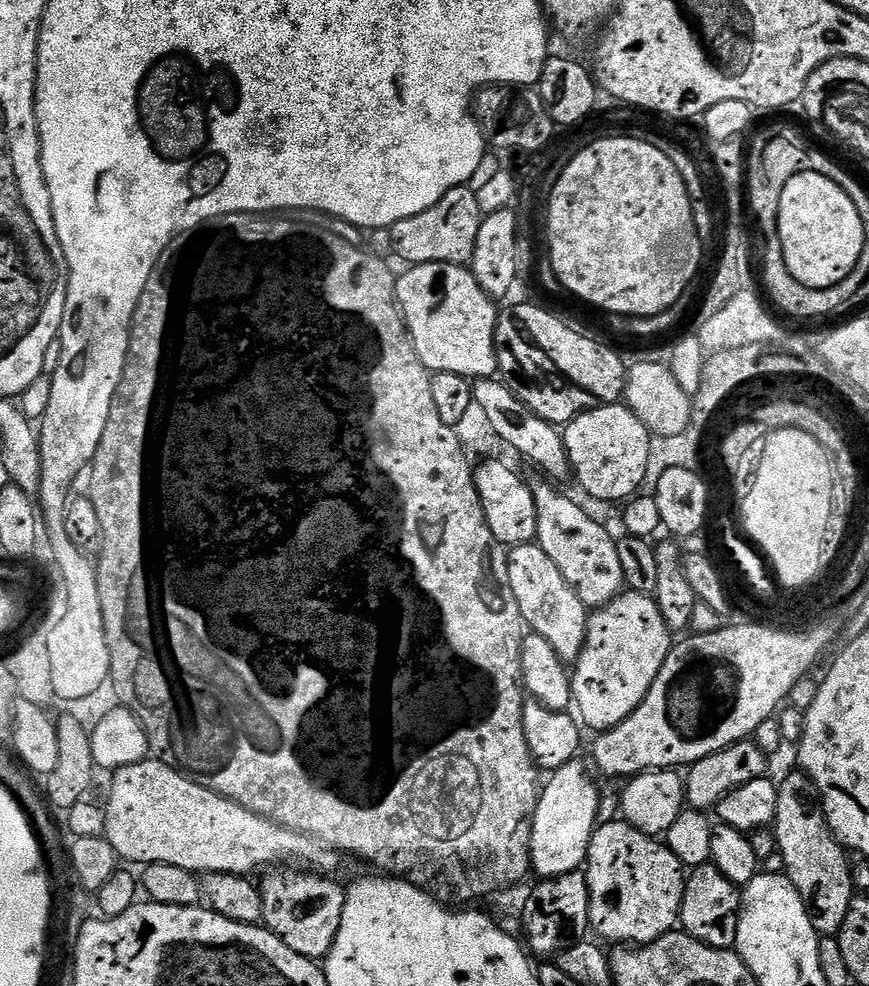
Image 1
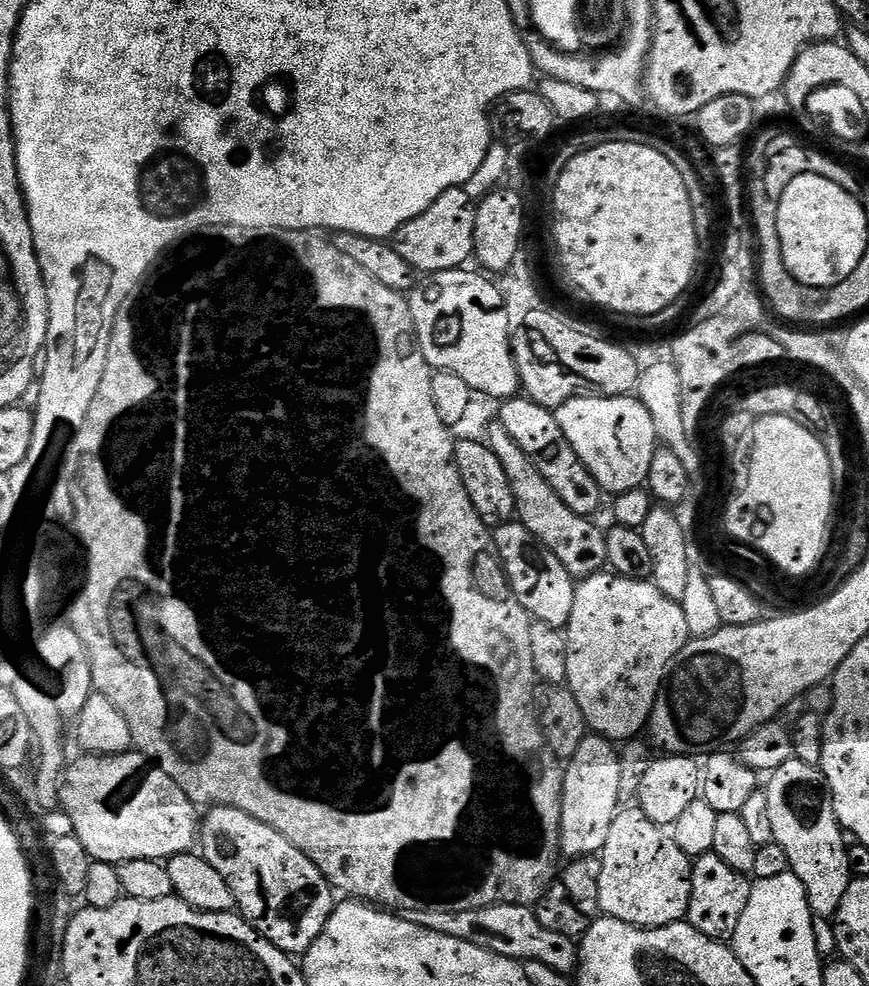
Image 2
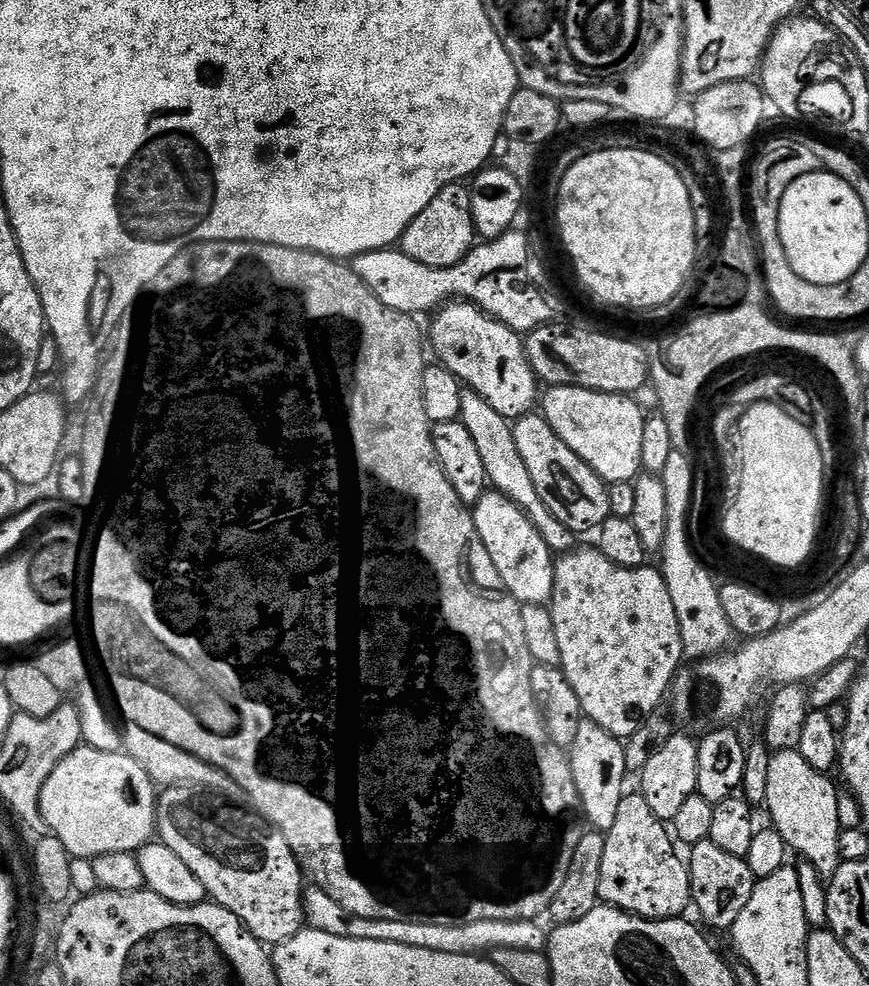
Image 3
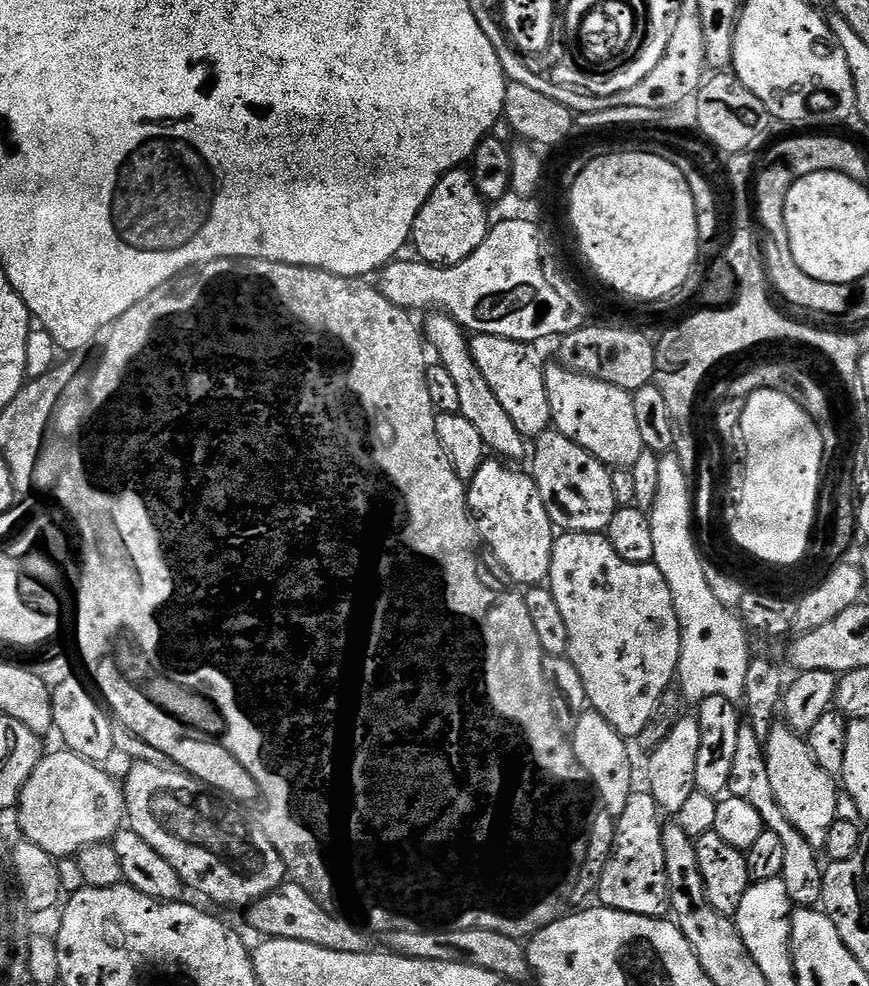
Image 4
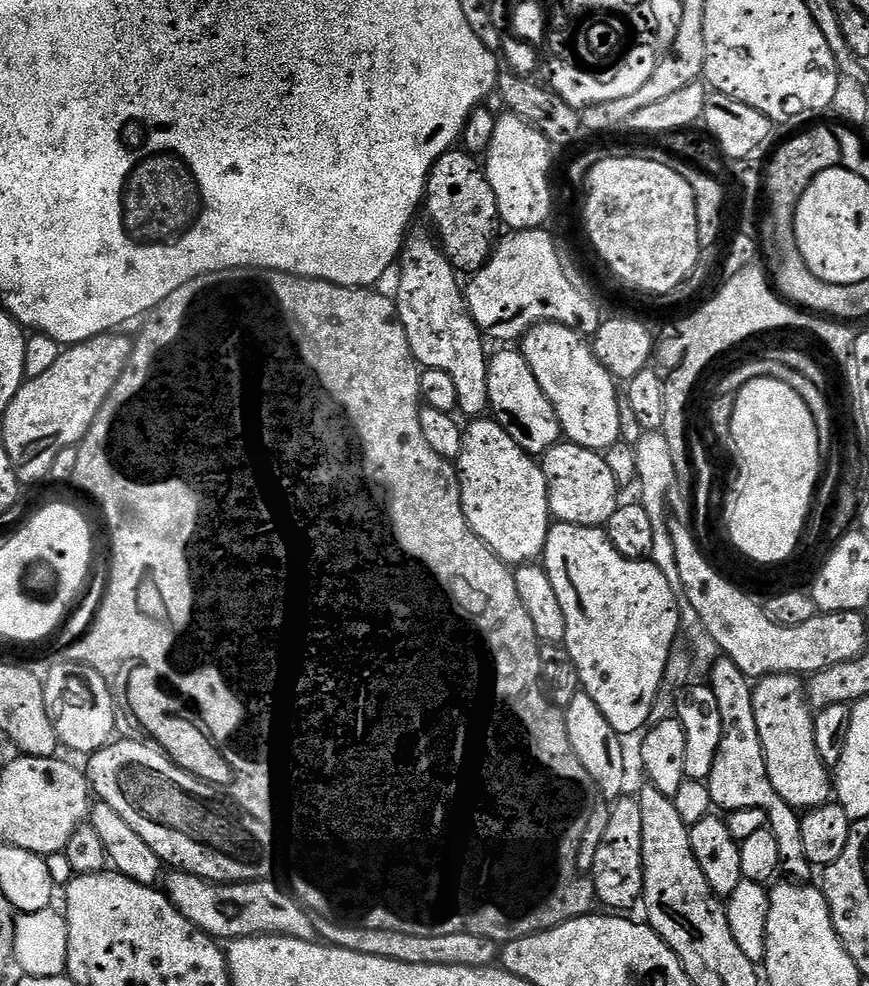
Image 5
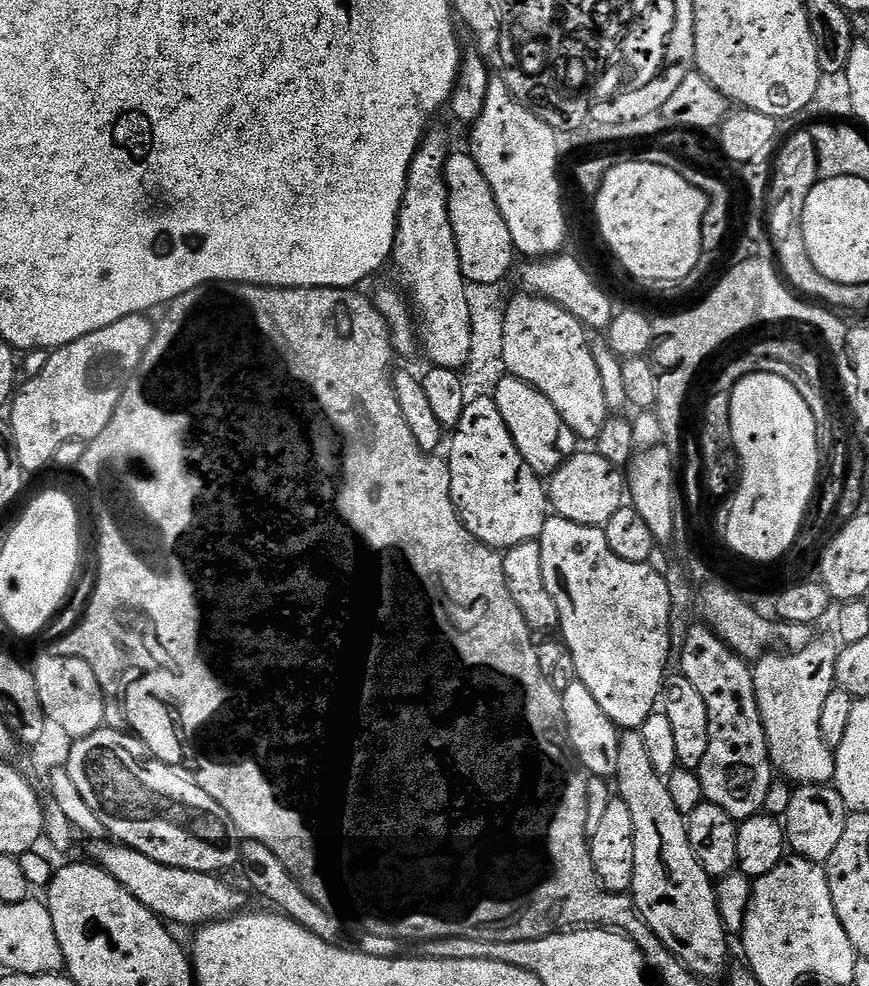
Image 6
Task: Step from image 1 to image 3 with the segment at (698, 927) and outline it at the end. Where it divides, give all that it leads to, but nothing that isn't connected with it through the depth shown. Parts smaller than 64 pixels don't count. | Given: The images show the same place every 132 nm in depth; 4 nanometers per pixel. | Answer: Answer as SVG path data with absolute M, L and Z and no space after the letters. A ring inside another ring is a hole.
M710 839L691 845L687 853L686 863L690 882L692 883L692 902L695 911L700 911L700 916L712 928L727 933L738 922L738 914L742 914L746 902L750 902L750 894L754 894L757 879L750 870L747 859L742 856L729 854L714 846Z

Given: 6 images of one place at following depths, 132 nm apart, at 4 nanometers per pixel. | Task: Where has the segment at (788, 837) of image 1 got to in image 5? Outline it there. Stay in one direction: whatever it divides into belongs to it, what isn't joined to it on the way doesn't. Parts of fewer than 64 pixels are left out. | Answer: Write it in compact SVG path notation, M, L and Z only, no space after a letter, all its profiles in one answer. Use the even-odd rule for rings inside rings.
M791 672L765 676L755 681L752 697L754 722L758 722L758 738L762 738L762 750L766 758L766 774L770 774L776 795L797 810L817 808L829 803L834 796L834 784L830 779L829 765L822 762L818 746L814 746L814 709L808 702L805 681Z

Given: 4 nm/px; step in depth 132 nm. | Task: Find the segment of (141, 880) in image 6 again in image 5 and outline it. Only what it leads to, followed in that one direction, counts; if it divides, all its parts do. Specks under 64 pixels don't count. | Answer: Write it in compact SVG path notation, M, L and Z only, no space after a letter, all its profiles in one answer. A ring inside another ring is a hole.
M169 871L168 901L191 924L220 942L240 940L244 936L289 936L295 940L315 941L316 921L294 897L265 878L243 880L241 884L218 884L189 872Z

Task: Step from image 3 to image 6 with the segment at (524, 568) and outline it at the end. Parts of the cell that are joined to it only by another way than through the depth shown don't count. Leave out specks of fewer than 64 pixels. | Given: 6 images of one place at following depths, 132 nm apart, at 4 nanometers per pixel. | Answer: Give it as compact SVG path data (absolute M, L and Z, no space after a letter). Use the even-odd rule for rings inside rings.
M476 394L465 403L462 418L451 433L447 448L452 501L456 503L456 513L459 514L460 521L466 526L466 530L470 530L470 534L474 534L474 538L482 541L487 548L497 550L507 550L522 542L539 540L542 526L550 515L548 489L545 481L534 470L530 470L530 466L526 466L526 458L518 454L518 446L514 446L514 438L506 426L506 418L502 418L491 395Z

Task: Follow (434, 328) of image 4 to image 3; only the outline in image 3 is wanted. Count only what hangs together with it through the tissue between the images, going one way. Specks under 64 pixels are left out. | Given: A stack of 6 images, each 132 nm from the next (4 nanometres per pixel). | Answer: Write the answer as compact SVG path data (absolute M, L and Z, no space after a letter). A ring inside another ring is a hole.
M466 390L462 394L462 410L459 421L466 426L466 430L470 430L470 434L478 442L478 450L482 454L491 487L513 500L531 517L536 529L540 531L553 553L563 554L573 551L578 544L577 537L566 525L554 518L554 514L548 509L539 490L534 486L534 478L530 478L530 470L526 466L526 462L522 460L522 454L518 450L518 442L514 440L512 432L514 428L509 420L502 414L498 414L498 410L494 410L494 406L490 406L490 402L486 402L484 396Z

